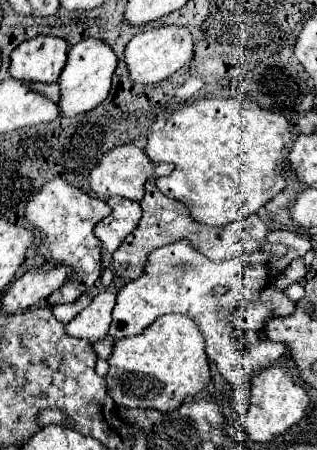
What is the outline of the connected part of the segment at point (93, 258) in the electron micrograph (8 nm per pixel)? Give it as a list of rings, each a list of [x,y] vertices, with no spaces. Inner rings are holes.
[[[64,178],[50,180],[44,184],[44,188],[26,204],[26,220],[40,232],[40,254],[46,260],[52,260],[56,264],[68,264],[76,272],[72,278],[56,292],[50,294],[48,302],[64,304],[74,302],[80,294],[84,294],[100,276],[100,240],[94,236],[94,226],[106,218],[112,212],[112,208],[100,200],[94,198],[74,184],[68,184]]]

